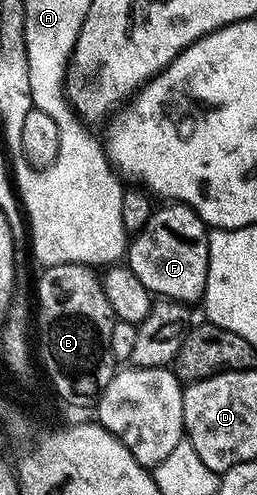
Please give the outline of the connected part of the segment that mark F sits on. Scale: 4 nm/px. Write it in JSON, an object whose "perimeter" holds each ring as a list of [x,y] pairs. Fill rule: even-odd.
{"perimeter":[[[184,204],[159,205],[162,206],[151,212],[143,229],[129,238],[125,264],[150,294],[181,303],[201,302],[208,275],[208,226]]]}

